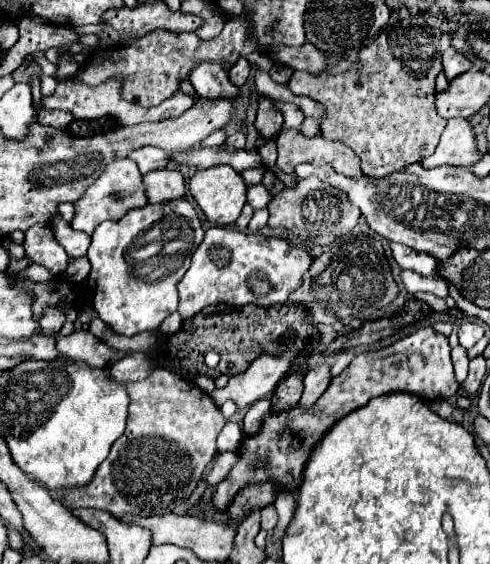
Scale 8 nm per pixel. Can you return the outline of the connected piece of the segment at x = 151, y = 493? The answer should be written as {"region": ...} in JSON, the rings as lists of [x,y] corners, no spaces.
{"region":[[[156,368],[140,382],[126,382],[126,386],[130,396],[126,430],[88,484],[62,488],[56,494],[66,508],[100,508],[122,516],[174,512],[188,500],[204,466],[216,454],[216,436],[226,418],[204,390],[164,368]]]}

